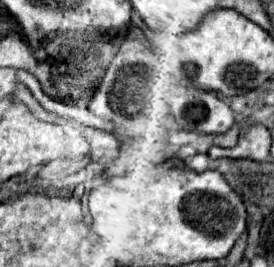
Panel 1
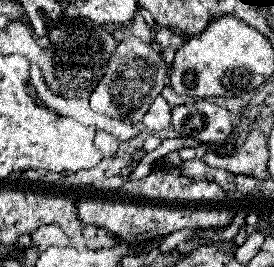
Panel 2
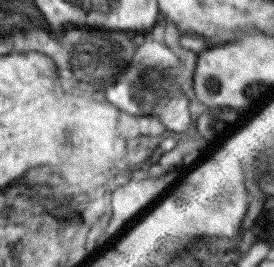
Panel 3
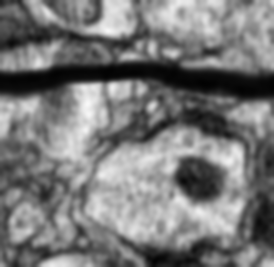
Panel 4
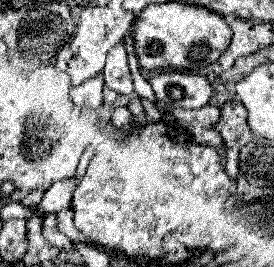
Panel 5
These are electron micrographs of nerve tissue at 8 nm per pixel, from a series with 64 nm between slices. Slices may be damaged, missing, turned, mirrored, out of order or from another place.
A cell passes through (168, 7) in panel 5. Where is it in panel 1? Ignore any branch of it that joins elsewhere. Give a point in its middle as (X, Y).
(231, 55)

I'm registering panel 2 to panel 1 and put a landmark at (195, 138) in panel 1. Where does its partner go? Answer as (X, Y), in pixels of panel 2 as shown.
(193, 144)

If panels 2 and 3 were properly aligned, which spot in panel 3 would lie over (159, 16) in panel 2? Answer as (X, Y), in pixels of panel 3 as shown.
(180, 22)

